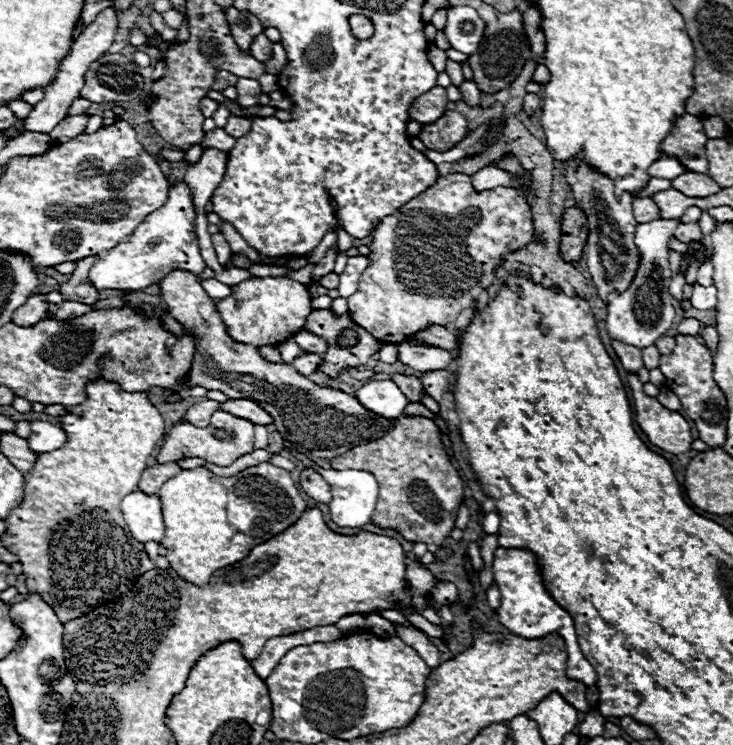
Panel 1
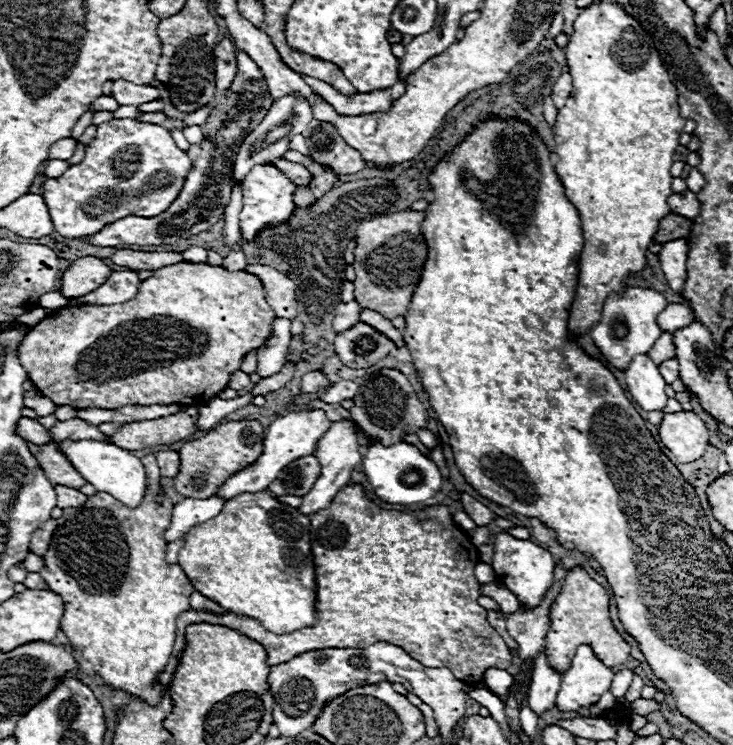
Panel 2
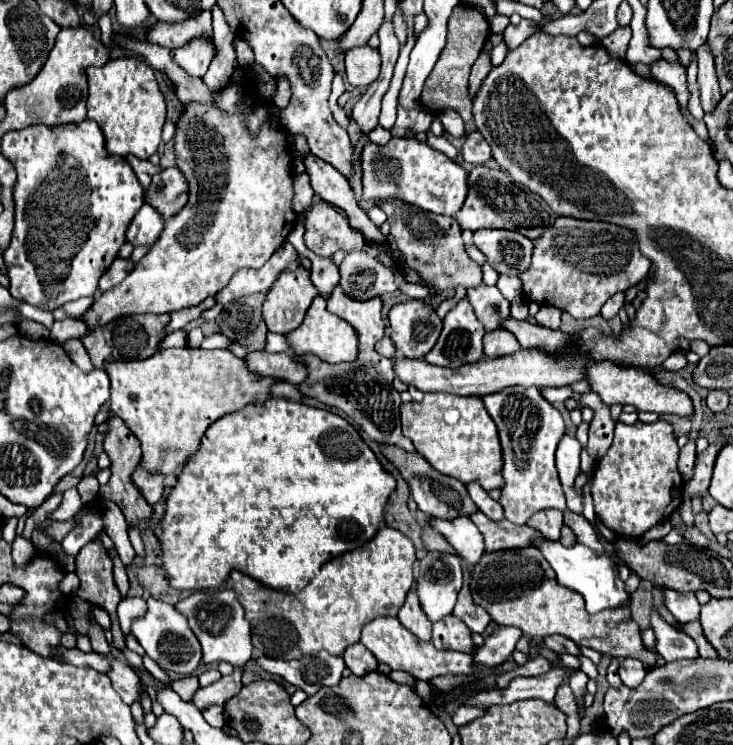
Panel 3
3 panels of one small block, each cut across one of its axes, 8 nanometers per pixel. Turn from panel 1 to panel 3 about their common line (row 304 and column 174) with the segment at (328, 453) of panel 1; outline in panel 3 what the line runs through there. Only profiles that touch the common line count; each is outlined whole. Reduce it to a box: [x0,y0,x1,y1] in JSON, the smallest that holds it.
[144,166,188,218]

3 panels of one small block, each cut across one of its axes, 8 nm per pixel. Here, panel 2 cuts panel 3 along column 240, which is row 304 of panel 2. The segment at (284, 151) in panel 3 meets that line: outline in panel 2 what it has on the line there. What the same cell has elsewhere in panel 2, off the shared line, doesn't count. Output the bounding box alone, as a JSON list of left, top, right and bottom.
[18,262,276,410]

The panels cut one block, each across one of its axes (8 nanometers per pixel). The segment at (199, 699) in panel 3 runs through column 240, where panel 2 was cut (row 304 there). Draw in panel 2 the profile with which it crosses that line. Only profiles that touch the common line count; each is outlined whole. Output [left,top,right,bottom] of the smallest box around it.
[656,300,692,334]

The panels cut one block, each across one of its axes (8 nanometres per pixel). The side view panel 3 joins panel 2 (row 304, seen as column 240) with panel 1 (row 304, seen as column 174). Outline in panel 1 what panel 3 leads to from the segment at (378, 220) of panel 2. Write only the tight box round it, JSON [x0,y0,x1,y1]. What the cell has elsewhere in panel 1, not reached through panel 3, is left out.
[348,174,532,342]

